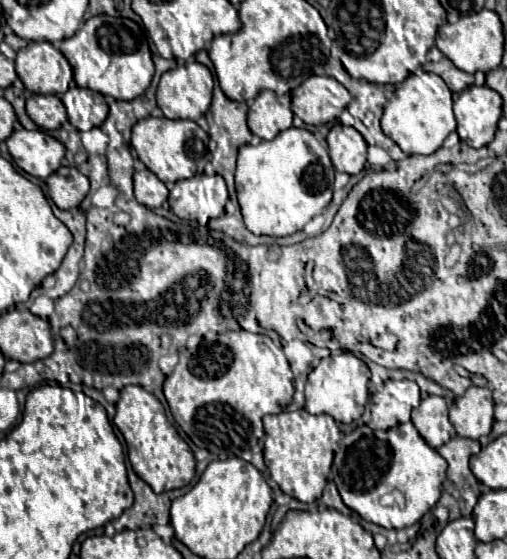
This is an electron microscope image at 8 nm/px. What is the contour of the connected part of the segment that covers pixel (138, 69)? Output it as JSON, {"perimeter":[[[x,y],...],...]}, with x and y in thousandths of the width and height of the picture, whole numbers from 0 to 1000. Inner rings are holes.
{"perimeter":[[[179,29],[164,47],[120,75],[120,93],[144,122],[152,154],[179,157],[227,179],[262,179],[278,172],[302,140],[302,107],[290,75],[290,57],[262,36],[243,29]]]}

